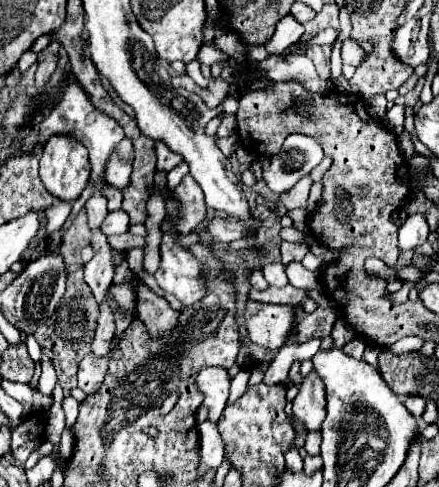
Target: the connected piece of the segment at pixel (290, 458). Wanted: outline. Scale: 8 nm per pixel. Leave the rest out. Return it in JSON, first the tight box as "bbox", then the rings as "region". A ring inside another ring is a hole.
{"bbox":[284,449,302,471],"region":[[[288,449],[286,451],[286,455],[284,455],[284,459],[286,459],[286,467],[290,469],[290,471],[300,471],[302,469],[302,457],[300,457],[300,453],[298,453],[298,449]]]}

